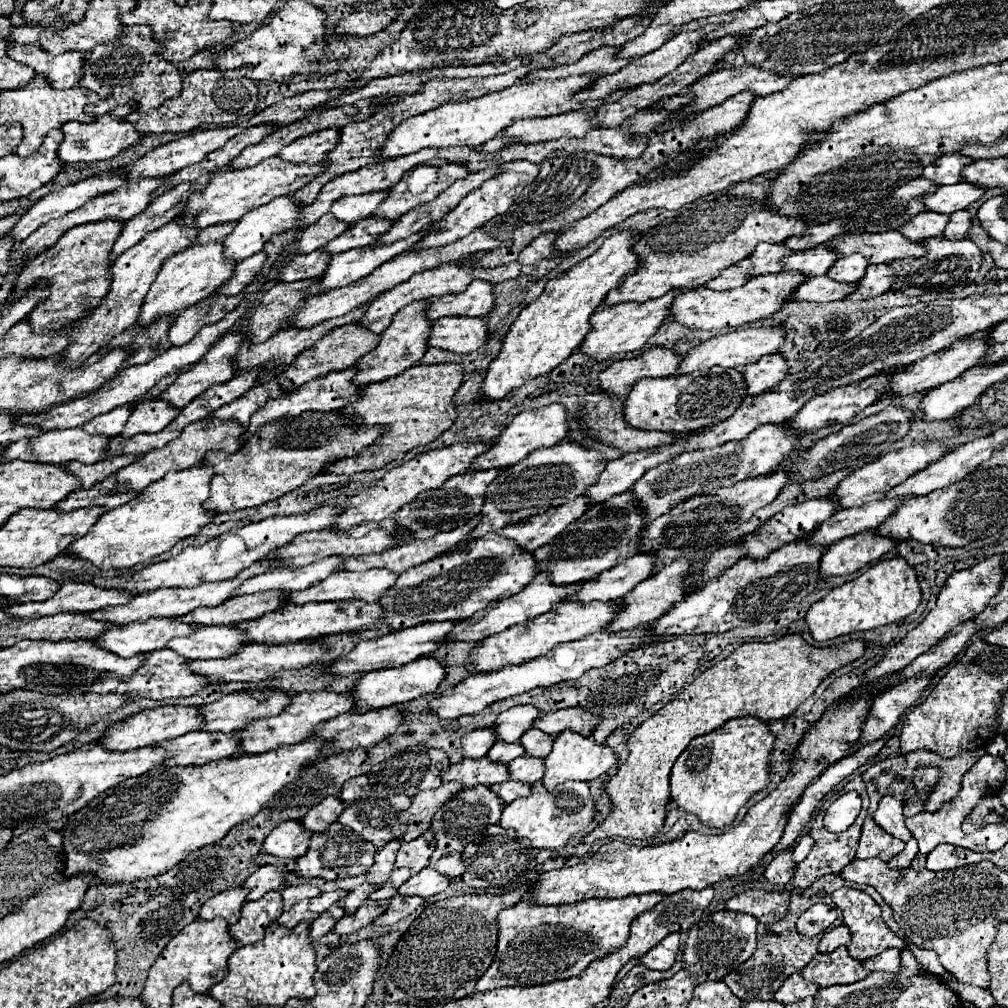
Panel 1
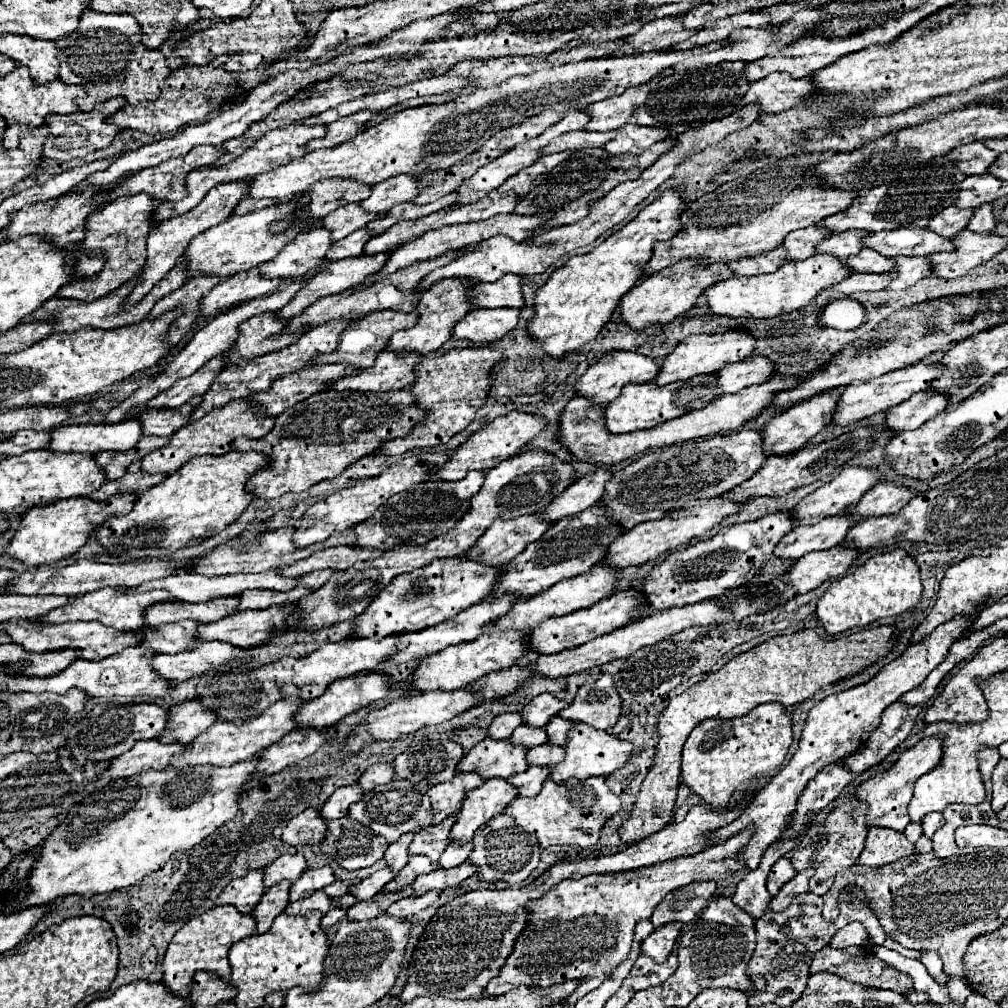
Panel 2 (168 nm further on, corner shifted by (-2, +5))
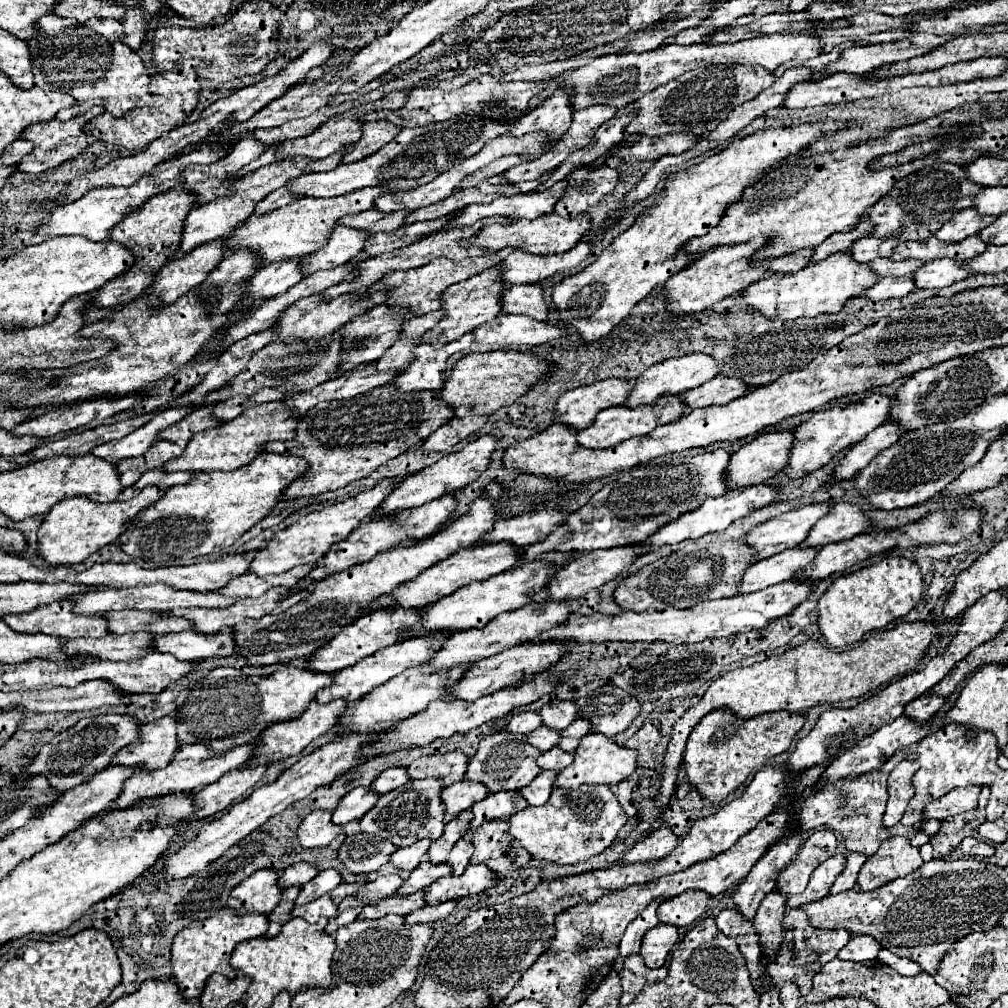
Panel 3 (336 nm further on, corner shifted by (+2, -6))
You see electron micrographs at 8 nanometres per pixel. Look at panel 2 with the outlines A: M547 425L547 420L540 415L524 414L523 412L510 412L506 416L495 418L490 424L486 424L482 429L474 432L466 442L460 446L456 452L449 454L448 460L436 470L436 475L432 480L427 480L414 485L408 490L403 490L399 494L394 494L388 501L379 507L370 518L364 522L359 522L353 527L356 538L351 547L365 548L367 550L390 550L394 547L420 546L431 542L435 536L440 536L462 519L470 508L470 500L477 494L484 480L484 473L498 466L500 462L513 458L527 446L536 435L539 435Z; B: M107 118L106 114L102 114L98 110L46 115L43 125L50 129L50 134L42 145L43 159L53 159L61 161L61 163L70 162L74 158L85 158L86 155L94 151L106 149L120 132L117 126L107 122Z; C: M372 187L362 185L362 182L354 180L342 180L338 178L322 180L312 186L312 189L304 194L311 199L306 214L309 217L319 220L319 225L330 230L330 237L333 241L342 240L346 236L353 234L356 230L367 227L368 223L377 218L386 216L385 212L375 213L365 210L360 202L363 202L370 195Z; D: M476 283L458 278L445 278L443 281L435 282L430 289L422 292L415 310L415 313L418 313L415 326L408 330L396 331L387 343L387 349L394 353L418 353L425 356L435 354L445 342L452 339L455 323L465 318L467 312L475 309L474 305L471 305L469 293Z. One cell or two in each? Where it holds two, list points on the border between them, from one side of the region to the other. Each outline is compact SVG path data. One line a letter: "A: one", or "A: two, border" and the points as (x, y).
A: two, border (483, 473), (471, 470), (464, 477), (453, 481), (433, 479)
B: one
C: two, border (359, 203), (350, 202), (339, 205), (319, 221)
D: one

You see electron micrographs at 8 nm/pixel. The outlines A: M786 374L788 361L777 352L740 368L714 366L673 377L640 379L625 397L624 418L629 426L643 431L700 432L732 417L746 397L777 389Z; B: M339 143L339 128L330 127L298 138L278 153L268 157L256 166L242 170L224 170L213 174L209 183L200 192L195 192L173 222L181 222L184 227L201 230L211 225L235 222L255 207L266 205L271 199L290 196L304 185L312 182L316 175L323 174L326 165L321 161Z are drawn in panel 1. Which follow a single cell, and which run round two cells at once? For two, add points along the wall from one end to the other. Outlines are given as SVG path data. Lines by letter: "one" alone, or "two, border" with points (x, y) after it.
A: two, border (739, 368), (744, 377), (746, 392), (749, 395)
B: two, border (276, 156), (295, 163), (321, 162)

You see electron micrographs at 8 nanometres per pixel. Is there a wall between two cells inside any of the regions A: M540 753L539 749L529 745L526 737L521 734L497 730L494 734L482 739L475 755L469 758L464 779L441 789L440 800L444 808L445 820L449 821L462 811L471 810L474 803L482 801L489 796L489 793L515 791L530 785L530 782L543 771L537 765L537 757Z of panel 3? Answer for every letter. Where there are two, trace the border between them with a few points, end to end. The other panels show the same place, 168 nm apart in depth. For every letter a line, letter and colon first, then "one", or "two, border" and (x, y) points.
A: two, border (464, 779), (480, 782), (489, 792)

